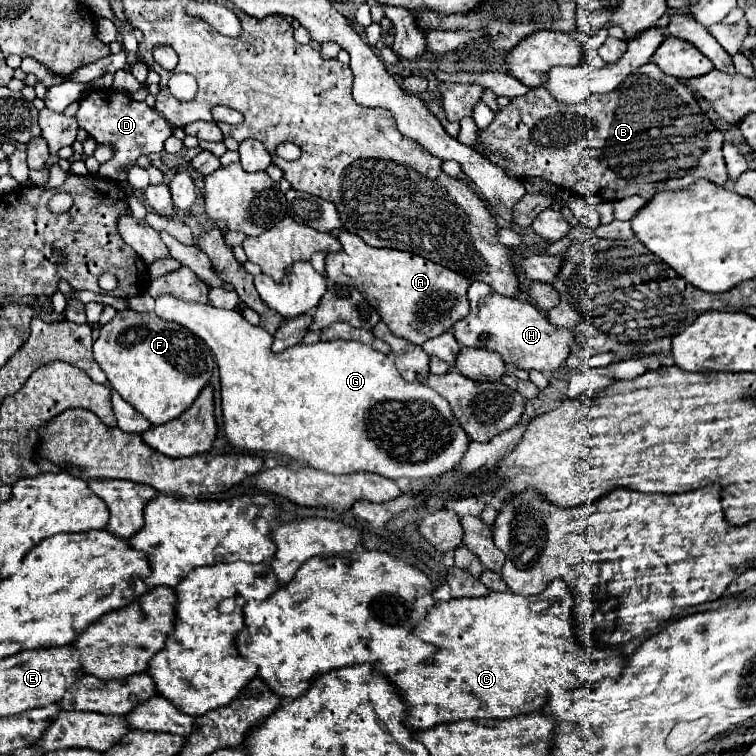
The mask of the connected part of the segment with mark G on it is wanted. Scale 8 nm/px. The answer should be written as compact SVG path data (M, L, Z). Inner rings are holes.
M160 296L156 298L156 308L154 312L164 318L164 320L174 320L182 326L186 326L190 332L194 332L196 336L200 336L206 346L212 350L212 354L216 356L218 368L220 368L220 384L222 384L222 414L224 414L224 432L226 438L230 440L230 444L234 444L240 450L246 452L276 452L276 454L284 454L296 460L306 462L312 468L324 470L324 472L332 472L332 474L350 474L350 472L374 472L380 474L384 478L390 480L398 480L398 478L436 478L448 470L452 470L460 458L464 458L466 450L468 450L468 434L464 432L464 428L460 428L460 422L456 420L456 416L452 416L452 408L450 404L432 388L428 388L426 384L422 384L420 380L416 382L406 382L396 366L392 356L386 356L382 352L376 352L374 348L368 348L366 344L360 342L344 342L344 340L336 340L336 342L316 342L316 344L298 344L292 348L286 348L280 354L272 354L270 346L272 346L272 338L270 334L260 328L260 326L252 326L248 320L244 320L244 316L238 310L224 310L224 308L214 308L210 304L196 304L196 302L184 302L178 300L174 296Z

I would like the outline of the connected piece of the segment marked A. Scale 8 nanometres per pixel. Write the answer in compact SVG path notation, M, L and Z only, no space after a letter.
M340 232L338 240L342 250L326 256L326 276L338 284L354 286L364 292L364 298L376 308L392 334L414 344L424 344L468 314L470 306L466 292L470 282L462 274L410 252L372 248L350 232Z

